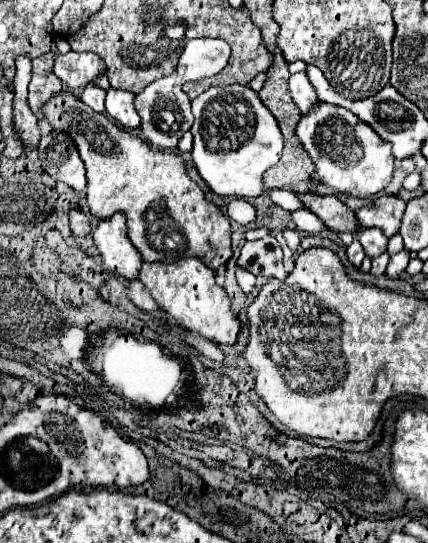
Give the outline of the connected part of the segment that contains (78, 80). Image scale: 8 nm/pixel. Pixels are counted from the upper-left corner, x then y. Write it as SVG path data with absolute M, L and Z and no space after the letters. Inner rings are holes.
M68 52L56 58L54 74L70 88L84 88L98 76L106 74L106 64L102 64L102 58L92 52Z

